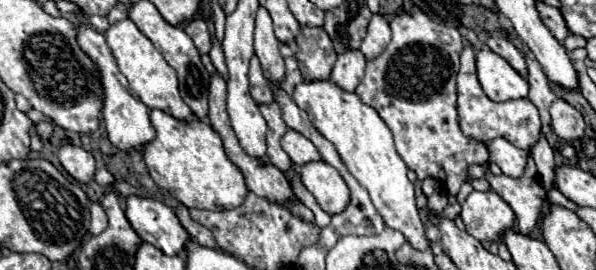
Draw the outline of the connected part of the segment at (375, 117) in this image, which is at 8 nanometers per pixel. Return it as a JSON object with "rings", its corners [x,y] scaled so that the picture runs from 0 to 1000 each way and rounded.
{"rings":[[[555,296],[502,311],[492,341],[492,370],[515,415],[522,459],[539,489],[539,504],[545,504],[565,548],[589,652],[619,711],[622,748],[646,830],[669,852],[696,926],[716,926],[720,889],[696,763],[696,704],[693,674],[683,659],[683,607],[666,570],[659,496],[636,422],[622,393],[609,385],[599,348],[576,341]]]}

